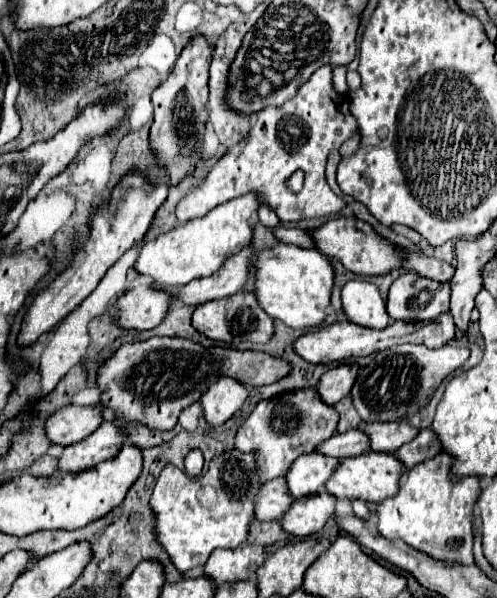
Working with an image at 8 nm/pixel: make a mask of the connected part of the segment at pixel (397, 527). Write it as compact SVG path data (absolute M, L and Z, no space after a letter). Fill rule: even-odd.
M440 452L438 456L414 466L408 478L402 480L398 496L386 498L378 504L378 530L384 538L400 538L436 560L472 564L472 526L476 518L474 506L480 494L480 478L456 478L450 470L452 464L454 460L450 454Z

